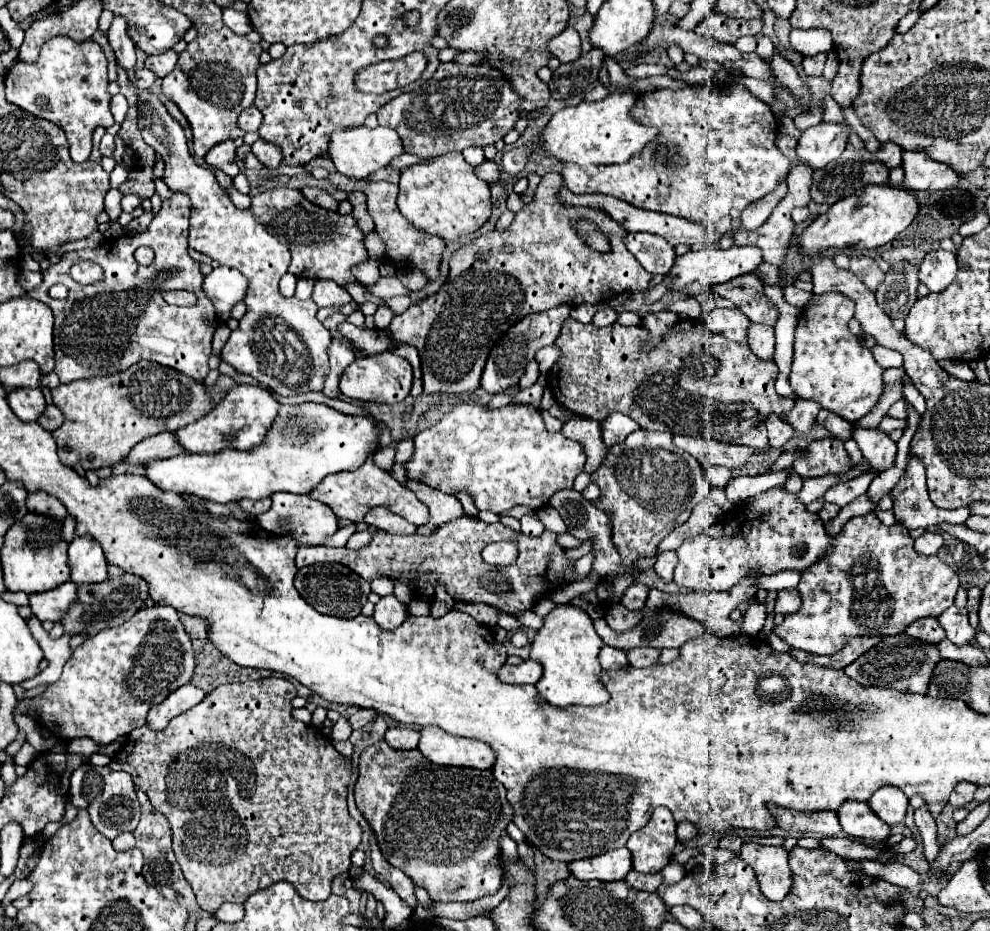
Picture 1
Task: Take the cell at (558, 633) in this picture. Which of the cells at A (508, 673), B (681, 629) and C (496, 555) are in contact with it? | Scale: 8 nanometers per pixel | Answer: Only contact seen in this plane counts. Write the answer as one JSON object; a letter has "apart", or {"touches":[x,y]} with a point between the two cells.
{"A":{"touches":[542,668]},"B":{"touches":[597,633]},"C":"apart"}

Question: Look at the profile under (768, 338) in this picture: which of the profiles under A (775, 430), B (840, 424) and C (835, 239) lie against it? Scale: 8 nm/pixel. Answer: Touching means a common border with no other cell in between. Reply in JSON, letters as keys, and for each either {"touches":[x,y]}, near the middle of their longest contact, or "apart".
{"A":"apart","B":"apart","C":"apart"}

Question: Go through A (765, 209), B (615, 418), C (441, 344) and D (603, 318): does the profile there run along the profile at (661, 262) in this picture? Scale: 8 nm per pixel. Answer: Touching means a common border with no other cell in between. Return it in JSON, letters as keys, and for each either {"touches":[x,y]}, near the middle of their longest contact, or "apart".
{"A":"apart","B":"apart","C":{"touches":[634,256]},"D":"apart"}

